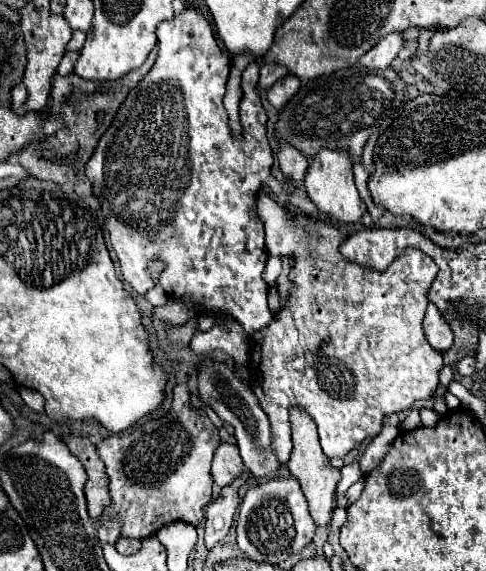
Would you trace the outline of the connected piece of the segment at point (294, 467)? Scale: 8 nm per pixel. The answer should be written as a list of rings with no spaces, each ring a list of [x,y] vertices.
[[[292,409],[292,435],[294,435],[294,451],[288,461],[290,475],[298,479],[302,493],[310,505],[310,515],[312,515],[314,523],[328,525],[330,515],[336,507],[334,499],[336,499],[336,487],[340,481],[340,471],[336,467],[332,467],[328,457],[322,453],[322,447],[318,443],[318,433],[314,429],[314,421],[310,421],[310,417],[306,417],[306,413],[302,413],[302,409]]]

